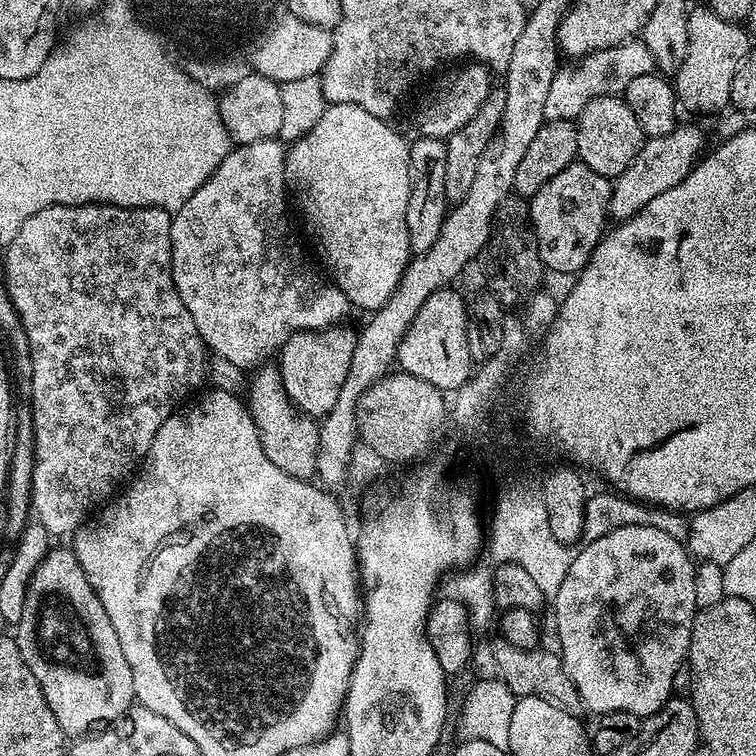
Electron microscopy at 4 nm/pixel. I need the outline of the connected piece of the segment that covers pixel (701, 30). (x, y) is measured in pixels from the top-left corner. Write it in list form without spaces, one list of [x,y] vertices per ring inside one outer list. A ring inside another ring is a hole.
[[[693,7],[688,13],[686,62],[676,72],[674,87],[681,109],[717,114],[730,104],[730,85],[738,61],[750,47],[749,33],[737,21],[718,18],[708,7]],[[741,28],[741,29],[740,29]]]

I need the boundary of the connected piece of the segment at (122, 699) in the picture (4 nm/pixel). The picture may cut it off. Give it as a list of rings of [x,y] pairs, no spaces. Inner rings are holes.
[[[53,547],[34,570],[26,590],[26,606],[22,606],[22,622],[14,626],[14,639],[26,666],[40,664],[40,668],[36,668],[36,672],[40,672],[38,686],[42,686],[46,706],[54,710],[54,718],[58,718],[58,726],[62,726],[65,737],[79,738],[91,733],[105,722],[119,720],[134,707],[136,695],[130,662],[126,662],[122,642],[118,642],[118,634],[114,634],[114,625],[106,610],[102,610],[102,602],[98,594],[94,594],[94,586],[90,586],[71,547]],[[28,628],[40,628],[40,632],[32,632],[32,644],[28,644]]]

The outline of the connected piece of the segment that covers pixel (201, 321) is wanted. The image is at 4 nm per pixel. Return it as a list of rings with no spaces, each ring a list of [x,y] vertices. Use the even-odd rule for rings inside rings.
[[[276,138],[259,140],[258,142],[250,142],[249,144],[233,147],[228,153],[228,157],[214,170],[214,174],[210,174],[210,178],[206,178],[206,182],[202,182],[202,186],[198,186],[198,190],[194,190],[194,194],[190,194],[190,198],[186,198],[182,210],[178,210],[172,216],[172,225],[170,226],[172,281],[182,298],[182,302],[186,306],[186,310],[190,310],[190,318],[194,318],[194,326],[198,326],[198,334],[213,353],[226,358],[226,362],[234,362],[234,366],[245,370],[252,370],[257,366],[263,365],[267,361],[264,359],[271,352],[272,355],[279,353],[280,347],[294,333],[317,332],[320,328],[331,328],[339,325],[343,321],[340,319],[347,312],[350,312],[350,305],[346,294],[342,294],[342,290],[338,290],[338,286],[332,283],[331,279],[325,278],[323,275],[320,277],[308,265],[308,260],[304,257],[304,248],[296,241],[296,236],[292,233],[292,220],[288,217],[290,193],[286,187],[284,178],[285,155],[285,145]]]

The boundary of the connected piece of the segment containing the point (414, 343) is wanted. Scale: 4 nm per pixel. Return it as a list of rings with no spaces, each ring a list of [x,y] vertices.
[[[451,287],[440,288],[422,302],[422,308],[414,314],[414,322],[410,322],[396,355],[399,371],[422,378],[422,382],[430,382],[430,386],[445,394],[455,393],[474,375],[467,342],[468,304],[465,298],[463,300],[452,291]]]

